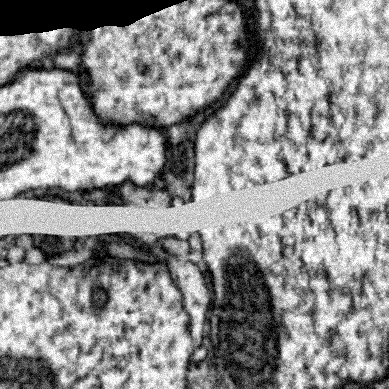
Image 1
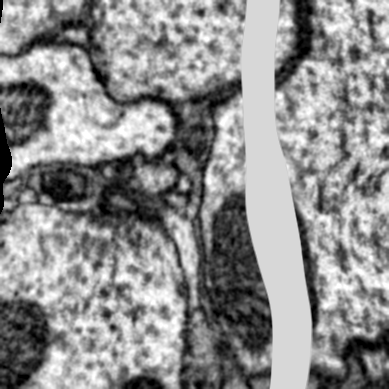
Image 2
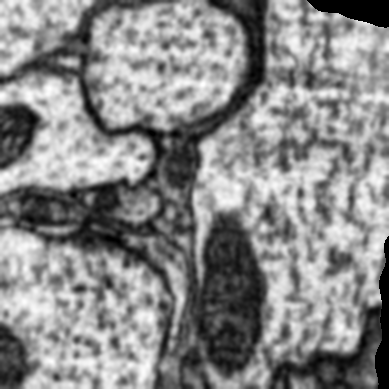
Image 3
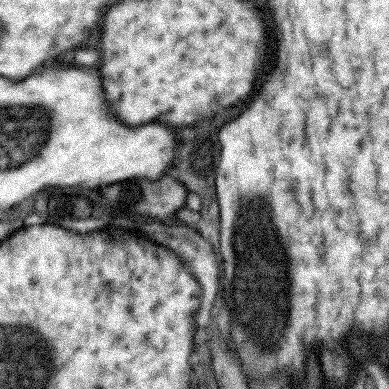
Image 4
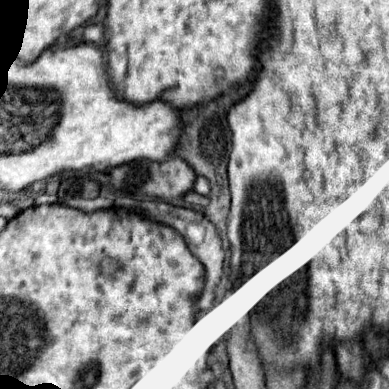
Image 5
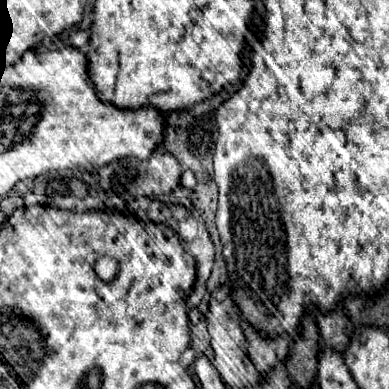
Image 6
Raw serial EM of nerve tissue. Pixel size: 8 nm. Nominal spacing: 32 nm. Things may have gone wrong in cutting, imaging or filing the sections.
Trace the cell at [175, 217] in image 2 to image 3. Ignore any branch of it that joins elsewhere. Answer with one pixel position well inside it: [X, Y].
[165, 255]

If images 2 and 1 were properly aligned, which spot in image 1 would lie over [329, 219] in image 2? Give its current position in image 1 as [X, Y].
[294, 261]

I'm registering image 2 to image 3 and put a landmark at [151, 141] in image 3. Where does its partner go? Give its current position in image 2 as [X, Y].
[164, 113]

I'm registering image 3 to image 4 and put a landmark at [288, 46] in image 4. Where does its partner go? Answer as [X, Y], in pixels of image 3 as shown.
[268, 60]

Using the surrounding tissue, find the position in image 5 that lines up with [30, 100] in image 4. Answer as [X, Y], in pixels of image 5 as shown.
[44, 81]

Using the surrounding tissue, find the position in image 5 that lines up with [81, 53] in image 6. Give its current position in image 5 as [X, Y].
[93, 49]

